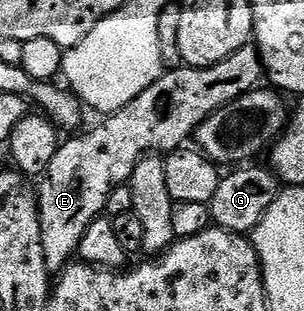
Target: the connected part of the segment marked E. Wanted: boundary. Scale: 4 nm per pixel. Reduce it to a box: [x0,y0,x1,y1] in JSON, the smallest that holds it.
[37,43,264,274]

